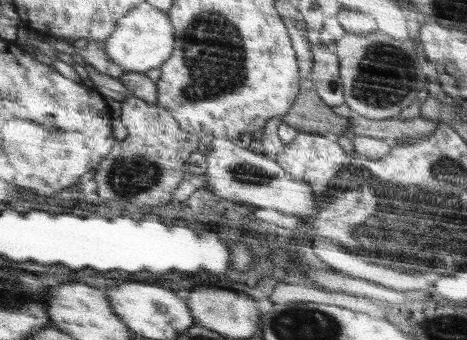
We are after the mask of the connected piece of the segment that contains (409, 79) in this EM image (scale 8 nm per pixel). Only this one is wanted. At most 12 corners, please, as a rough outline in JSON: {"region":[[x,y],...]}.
{"region":[[345,32],[331,46],[353,114],[399,117],[425,77],[409,41]]}

